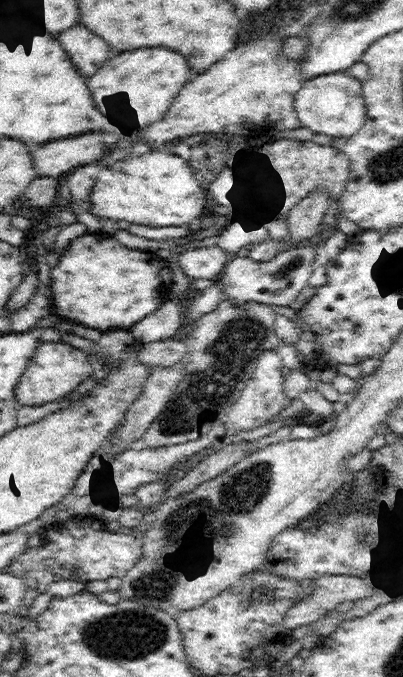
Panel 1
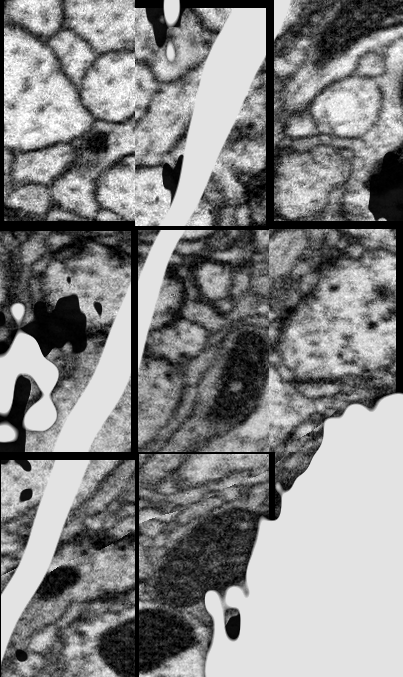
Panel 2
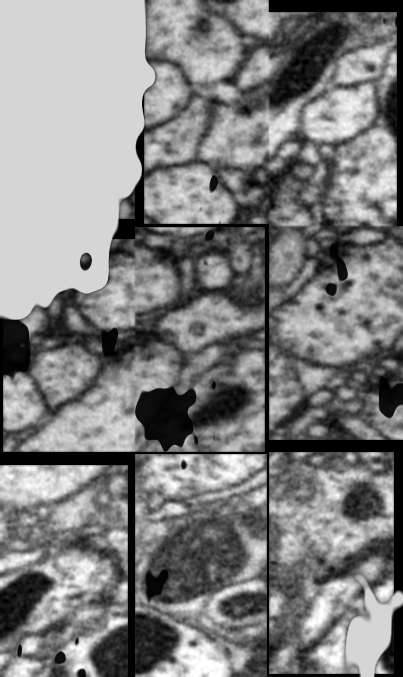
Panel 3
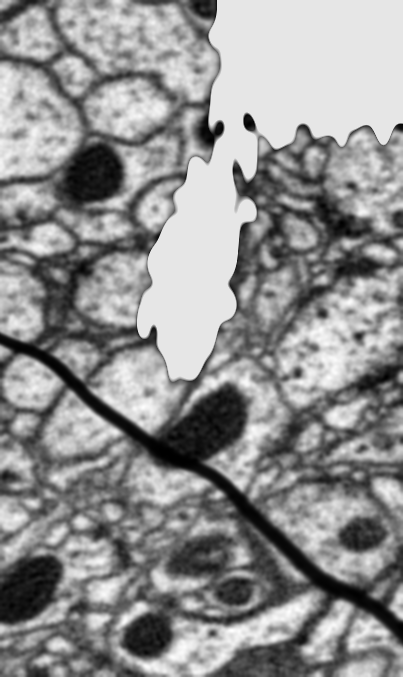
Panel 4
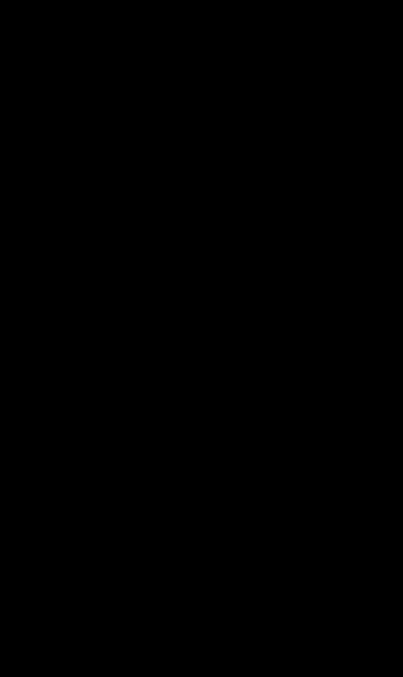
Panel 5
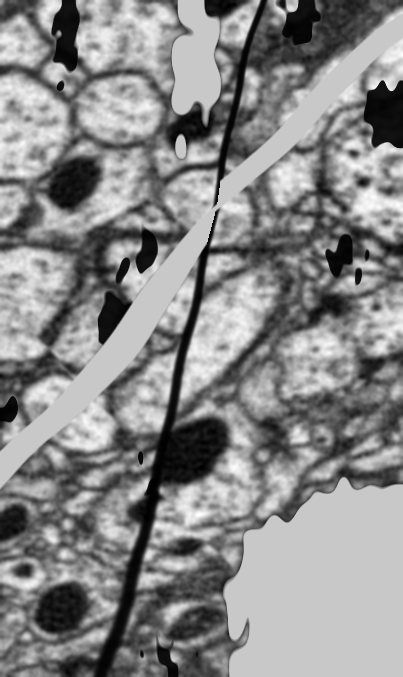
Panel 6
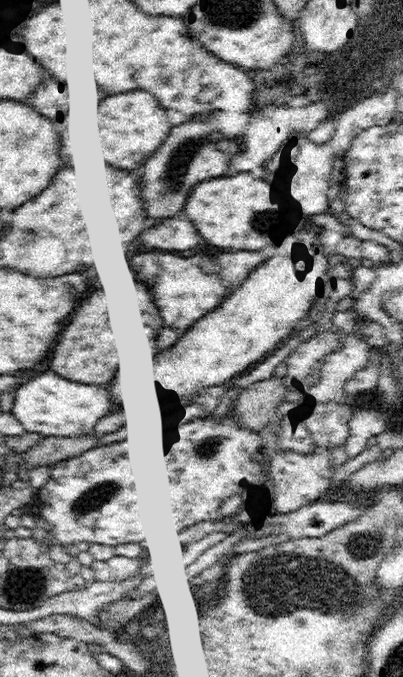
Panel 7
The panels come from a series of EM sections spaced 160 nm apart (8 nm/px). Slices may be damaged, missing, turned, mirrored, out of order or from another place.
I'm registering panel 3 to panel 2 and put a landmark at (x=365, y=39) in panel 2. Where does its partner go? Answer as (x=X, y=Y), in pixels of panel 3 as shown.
(x=350, y=48)

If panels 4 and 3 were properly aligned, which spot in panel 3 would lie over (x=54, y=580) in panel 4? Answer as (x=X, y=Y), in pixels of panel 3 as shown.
(x=41, y=601)

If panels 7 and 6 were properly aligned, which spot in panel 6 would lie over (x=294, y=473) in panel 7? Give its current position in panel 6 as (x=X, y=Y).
(x=281, y=480)

